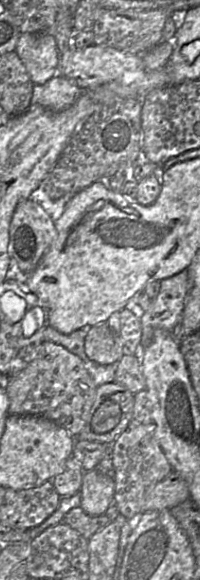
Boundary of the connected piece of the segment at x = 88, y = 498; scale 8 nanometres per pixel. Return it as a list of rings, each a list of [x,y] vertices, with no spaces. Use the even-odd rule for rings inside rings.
[[[97,468],[84,472],[79,491],[80,508],[89,516],[99,516],[113,504],[114,481]]]

